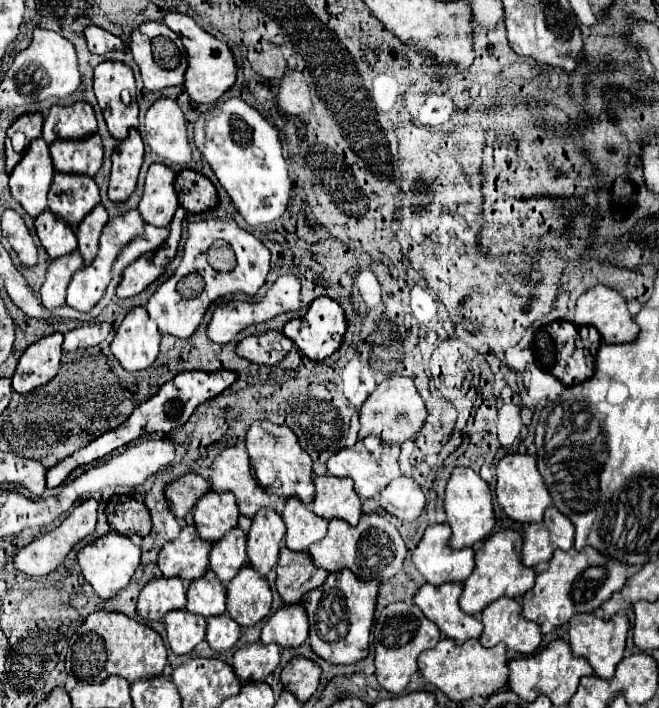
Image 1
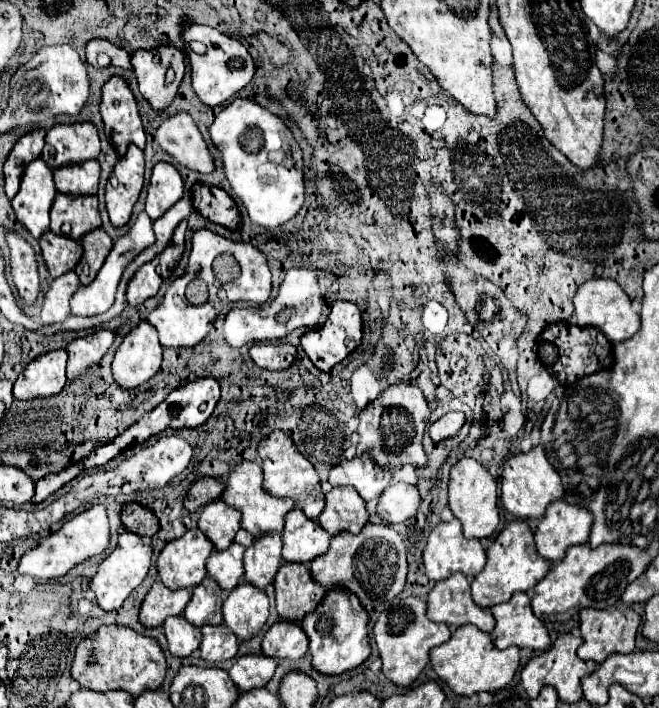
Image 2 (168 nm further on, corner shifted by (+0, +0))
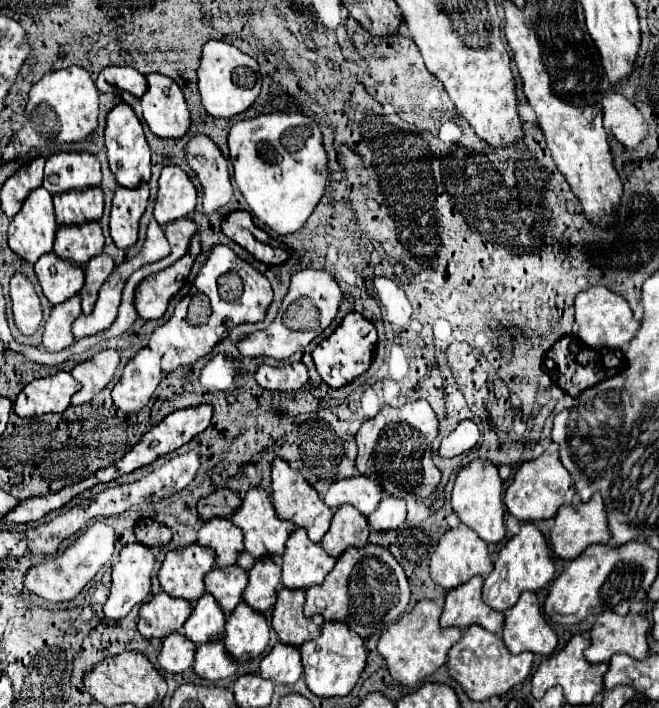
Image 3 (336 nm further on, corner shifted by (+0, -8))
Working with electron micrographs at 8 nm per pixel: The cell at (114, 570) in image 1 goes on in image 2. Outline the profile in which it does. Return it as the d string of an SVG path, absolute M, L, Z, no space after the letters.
M124 531L118 537L116 549L106 559L100 561L96 575L90 579L90 589L96 593L98 605L104 611L118 609L124 603L124 599L144 581L148 567L150 567L150 555L152 555L152 547L146 539L142 539L130 531Z

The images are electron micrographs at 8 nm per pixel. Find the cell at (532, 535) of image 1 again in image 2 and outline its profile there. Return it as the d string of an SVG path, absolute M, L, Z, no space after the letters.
M562 499L550 503L534 531L538 553L552 563L560 561L568 547L586 543L590 521L590 513L580 507L566 505Z

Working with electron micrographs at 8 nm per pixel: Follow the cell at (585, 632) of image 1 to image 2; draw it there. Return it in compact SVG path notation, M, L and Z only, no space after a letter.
M582 609L580 611L580 631L584 643L578 647L578 657L584 661L602 663L610 653L632 653L636 631L640 627L640 615L634 609L612 609L612 611L598 611L598 609Z

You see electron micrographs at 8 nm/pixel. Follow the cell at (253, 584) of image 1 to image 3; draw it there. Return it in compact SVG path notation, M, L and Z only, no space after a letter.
M240 603L226 621L224 647L236 661L250 661L268 647L268 625L262 613L254 613L246 603Z

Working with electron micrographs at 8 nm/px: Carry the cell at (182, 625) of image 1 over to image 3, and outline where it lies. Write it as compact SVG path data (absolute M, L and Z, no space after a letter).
M170 633L164 637L158 663L168 673L184 673L192 667L196 645L182 633Z

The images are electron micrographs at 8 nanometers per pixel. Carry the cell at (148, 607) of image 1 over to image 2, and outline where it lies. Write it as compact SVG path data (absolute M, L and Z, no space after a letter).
M156 581L152 589L146 593L140 607L140 623L144 627L158 627L170 615L182 615L190 601L188 589L170 591L166 585Z

